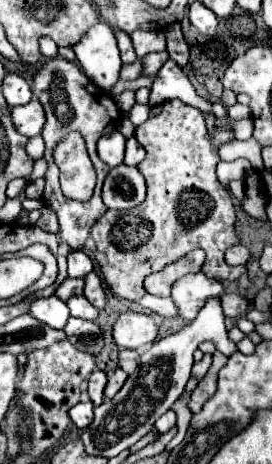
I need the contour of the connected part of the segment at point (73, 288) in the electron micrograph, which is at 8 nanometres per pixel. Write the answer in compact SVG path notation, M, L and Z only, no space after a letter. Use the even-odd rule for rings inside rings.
M65 278L55 294L61 298L61 300L69 300L69 296L75 296L75 294L83 294L83 280L81 278Z

